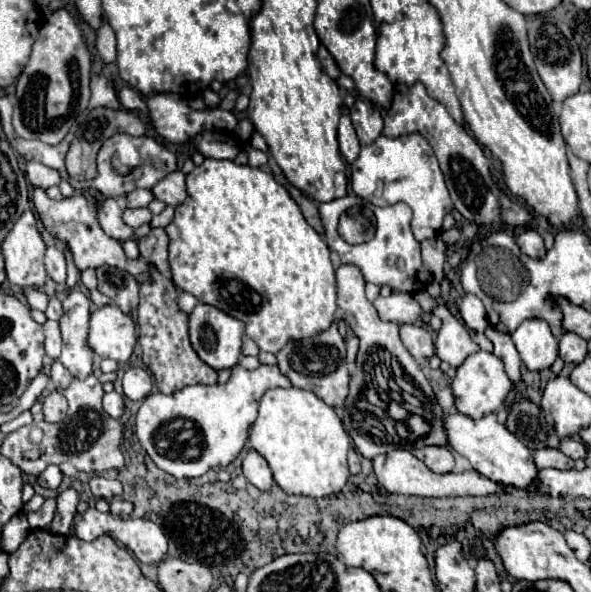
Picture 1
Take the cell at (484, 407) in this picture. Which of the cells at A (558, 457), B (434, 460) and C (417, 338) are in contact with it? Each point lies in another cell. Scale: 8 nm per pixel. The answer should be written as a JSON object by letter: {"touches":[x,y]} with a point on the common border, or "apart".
{"A":"apart","B":"apart","C":"apart"}

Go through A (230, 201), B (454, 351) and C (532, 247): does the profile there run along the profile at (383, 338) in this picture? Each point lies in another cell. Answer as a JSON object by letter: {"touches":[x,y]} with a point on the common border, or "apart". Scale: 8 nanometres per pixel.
{"A":{"touches":[336,288]},"B":"apart","C":"apart"}

